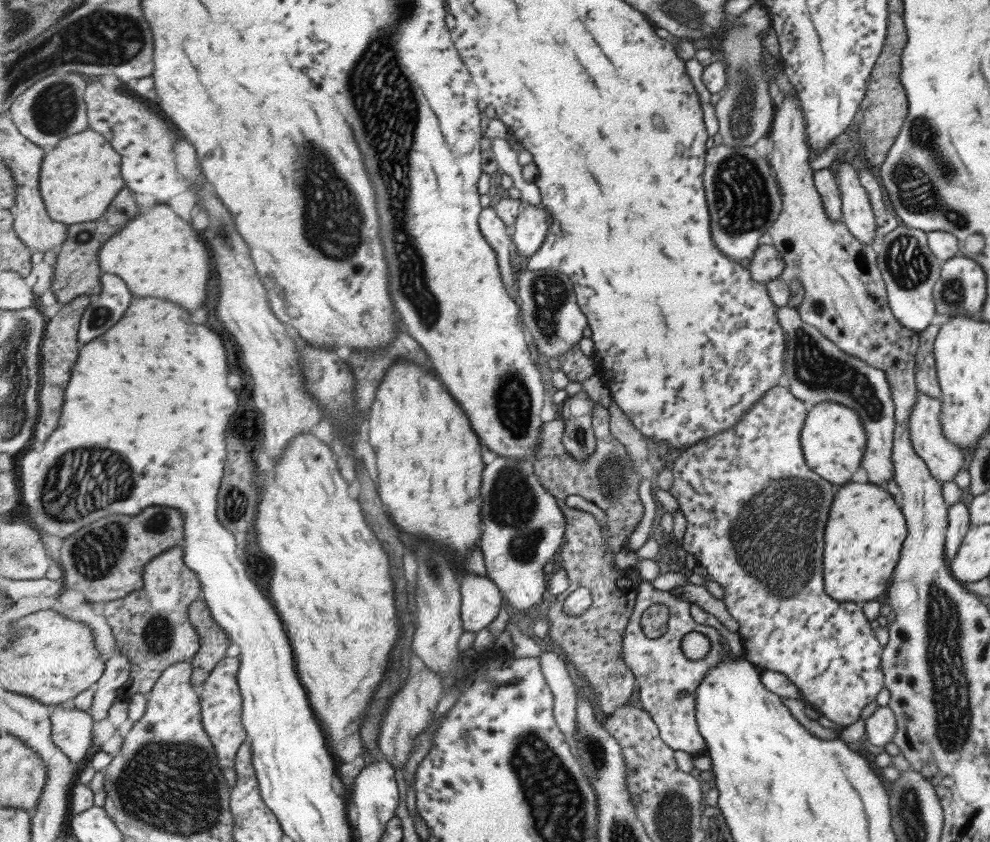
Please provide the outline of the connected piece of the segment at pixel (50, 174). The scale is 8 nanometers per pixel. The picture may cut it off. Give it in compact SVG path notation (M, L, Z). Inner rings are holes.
M91 128L59 142L59 146L53 152L46 153L42 162L41 191L48 213L52 219L55 218L57 222L69 226L98 221L107 212L113 198L118 196L125 186L126 182L122 175L122 154L115 150L105 136Z

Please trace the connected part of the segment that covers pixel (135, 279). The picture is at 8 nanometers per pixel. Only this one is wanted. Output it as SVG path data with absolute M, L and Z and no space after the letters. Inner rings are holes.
M158 202L157 206L141 212L139 218L131 220L131 224L124 226L102 246L98 257L103 272L119 275L137 296L167 298L185 306L191 312L195 312L207 298L207 282L211 278L213 267L212 258L209 258L209 248L205 254L205 241L201 242L193 226L179 218L166 203Z

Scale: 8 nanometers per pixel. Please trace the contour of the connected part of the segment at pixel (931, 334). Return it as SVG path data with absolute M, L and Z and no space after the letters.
M930 324L918 332L918 345L914 354L914 383L919 393L940 398L940 388L934 365L933 343L939 330L939 325Z

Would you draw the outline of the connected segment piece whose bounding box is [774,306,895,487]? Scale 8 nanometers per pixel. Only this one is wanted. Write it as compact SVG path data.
M780 306L774 315L787 337L785 376L788 389L795 398L806 402L808 409L828 401L842 404L857 414L866 434L860 466L867 474L867 483L879 487L887 484L893 478L890 454L895 419L894 402L884 372L841 352L814 326L803 322L795 308Z

